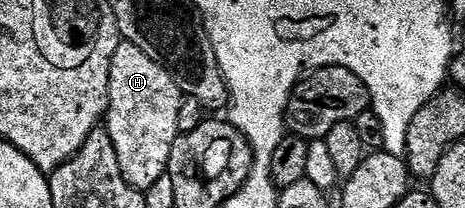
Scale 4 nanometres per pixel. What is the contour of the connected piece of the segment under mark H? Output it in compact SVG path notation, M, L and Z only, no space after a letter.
M119 40L116 55L112 55L112 71L110 72L110 105L106 108L104 127L116 147L116 159L120 159L120 171L124 179L133 189L144 191L156 183L156 179L167 176L170 167L172 147L178 138L180 123L180 103L183 94L176 87L176 79L156 59L148 59L140 47Z

